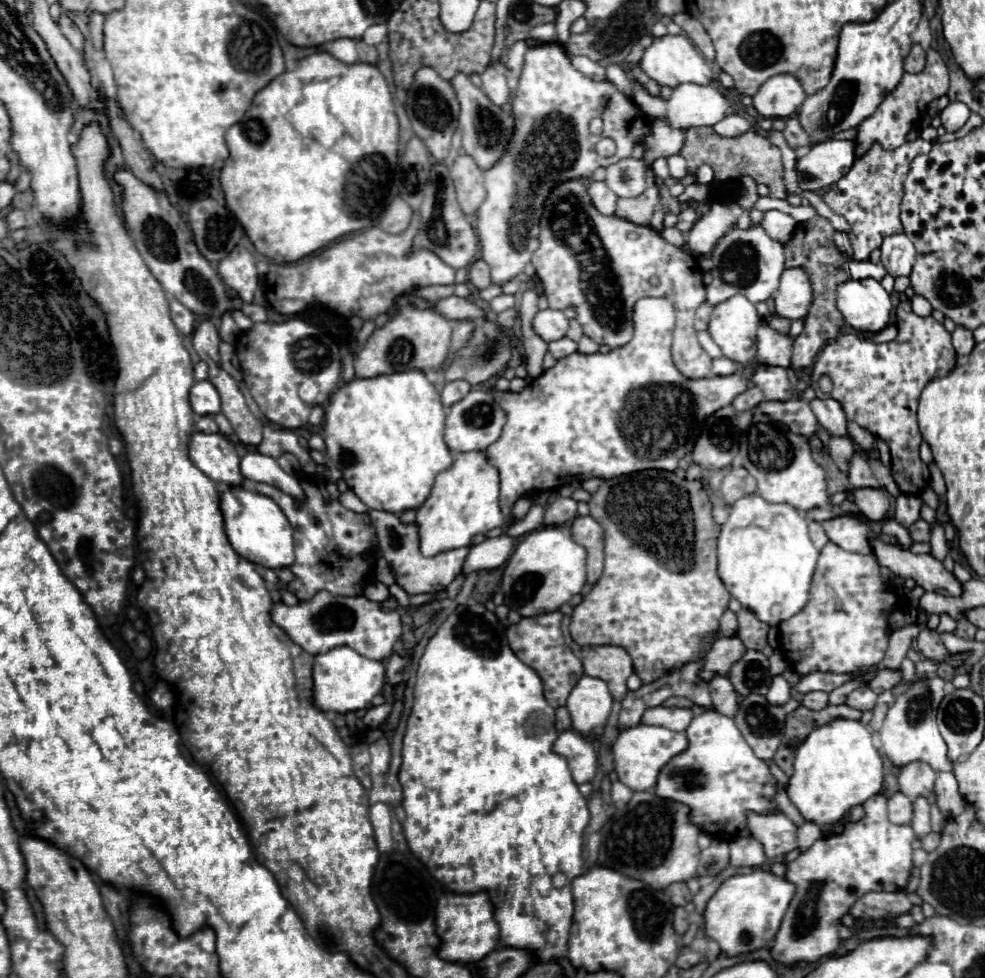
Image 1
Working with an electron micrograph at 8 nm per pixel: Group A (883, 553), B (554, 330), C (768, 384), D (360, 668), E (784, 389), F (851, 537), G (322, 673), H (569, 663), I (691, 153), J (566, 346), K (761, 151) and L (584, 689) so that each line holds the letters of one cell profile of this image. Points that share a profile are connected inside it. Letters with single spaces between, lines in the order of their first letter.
A
B
C E
D G
F
H
I K
J
L

